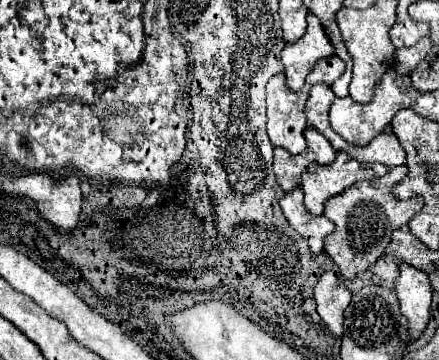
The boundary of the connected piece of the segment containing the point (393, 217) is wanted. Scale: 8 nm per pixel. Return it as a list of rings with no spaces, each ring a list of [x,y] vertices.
[[[405,165],[391,167],[383,177],[371,181],[359,181],[335,195],[325,203],[325,217],[335,223],[335,231],[325,237],[325,253],[337,263],[341,275],[345,279],[357,279],[361,273],[369,271],[369,267],[383,255],[387,243],[391,241],[391,231],[407,225],[407,221],[421,211],[421,199],[397,201],[391,195],[391,187],[403,179],[407,173]]]

